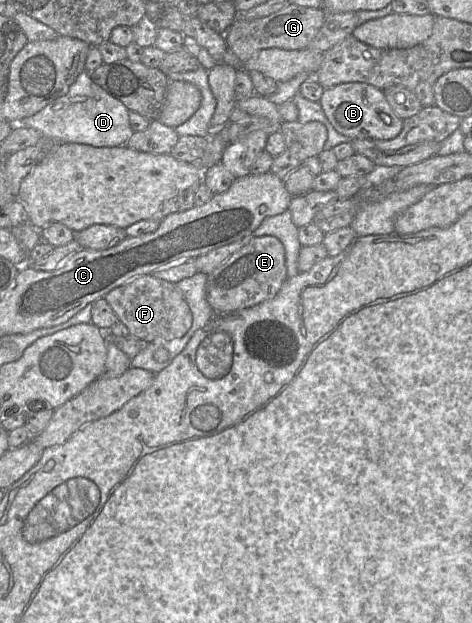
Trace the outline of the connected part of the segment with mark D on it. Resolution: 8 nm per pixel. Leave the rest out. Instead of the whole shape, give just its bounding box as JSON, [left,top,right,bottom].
[20,71,134,147]

